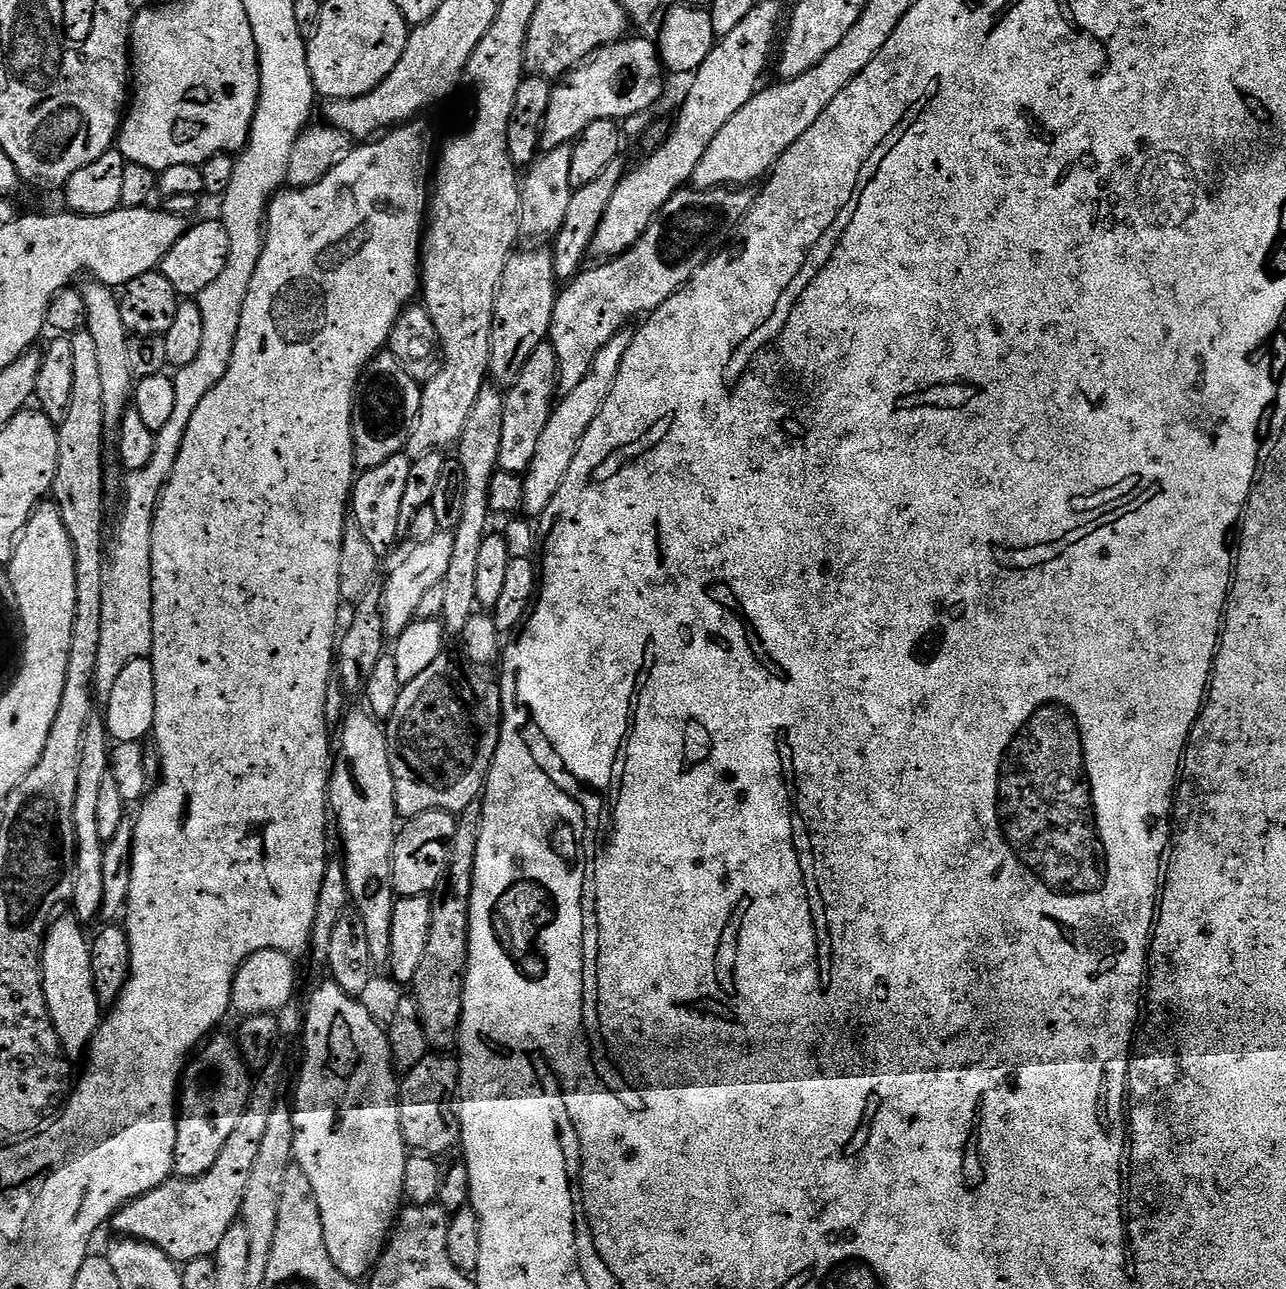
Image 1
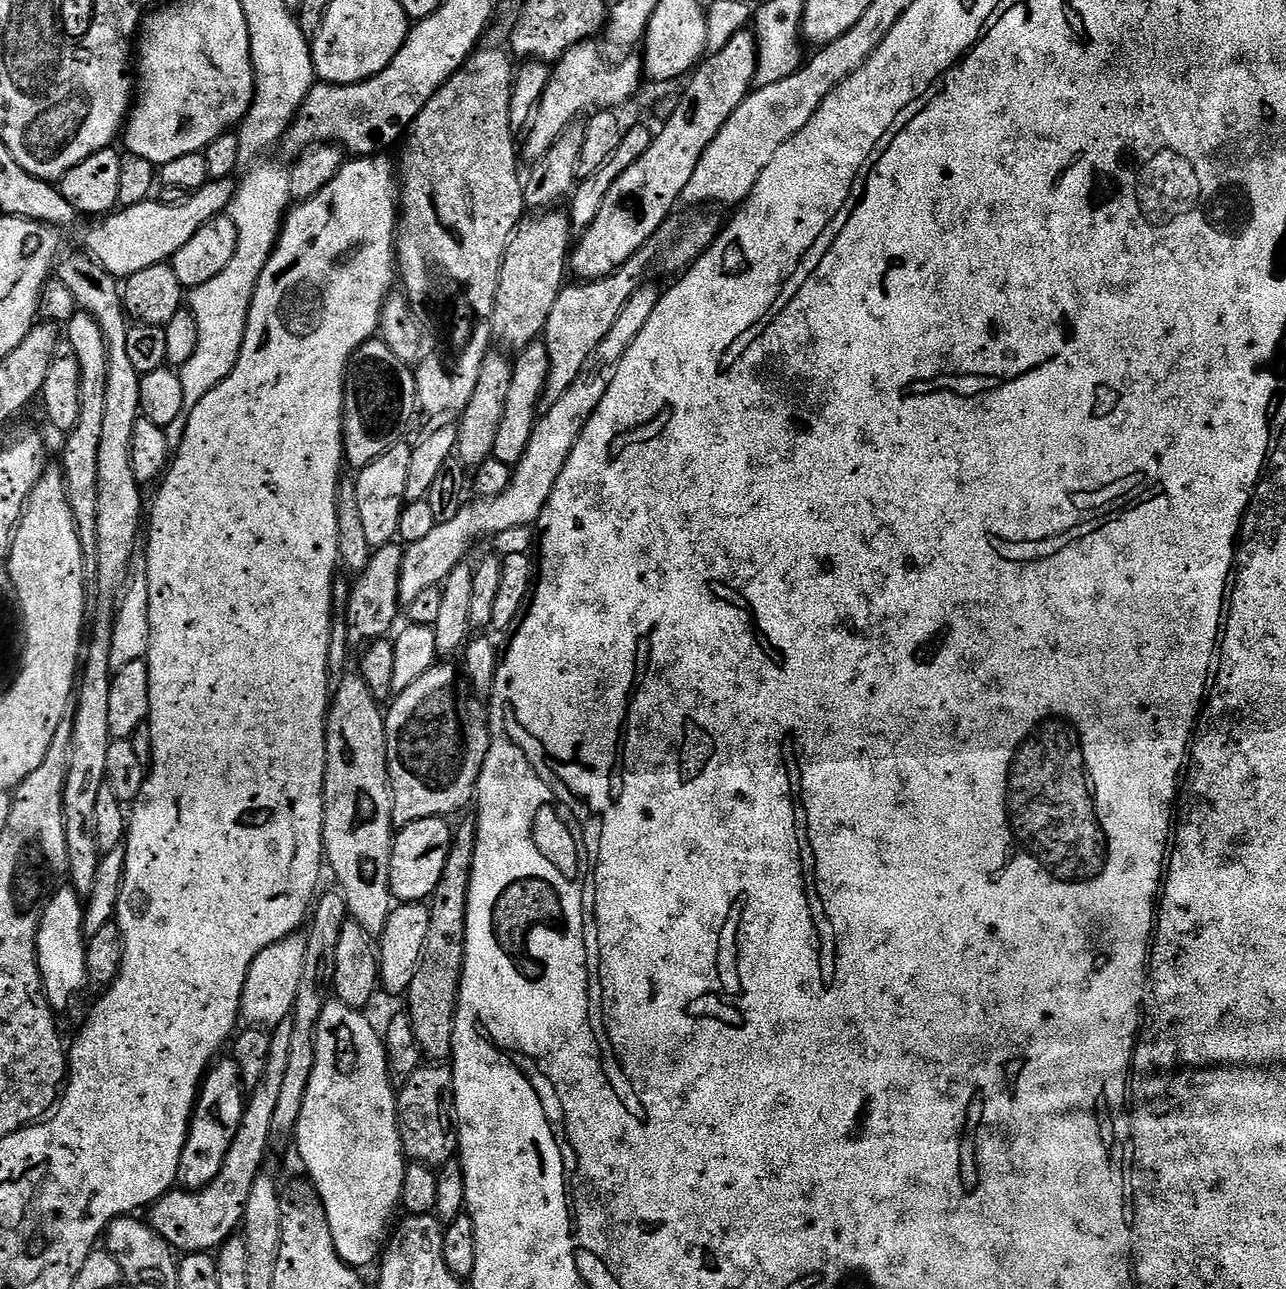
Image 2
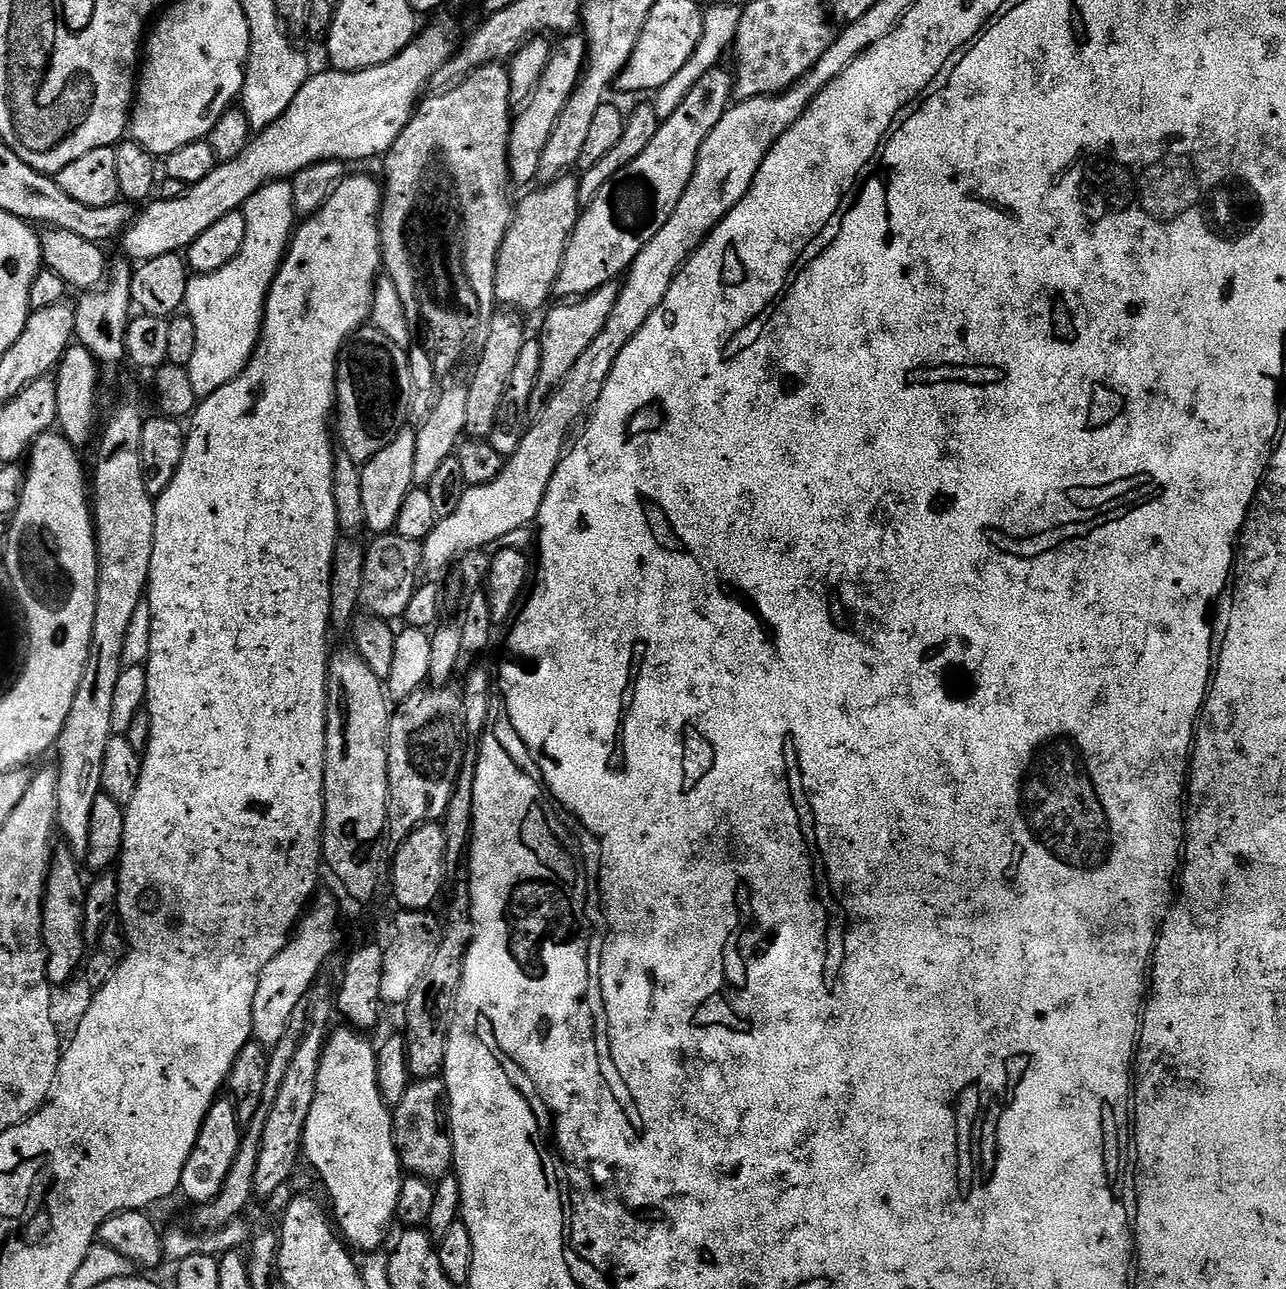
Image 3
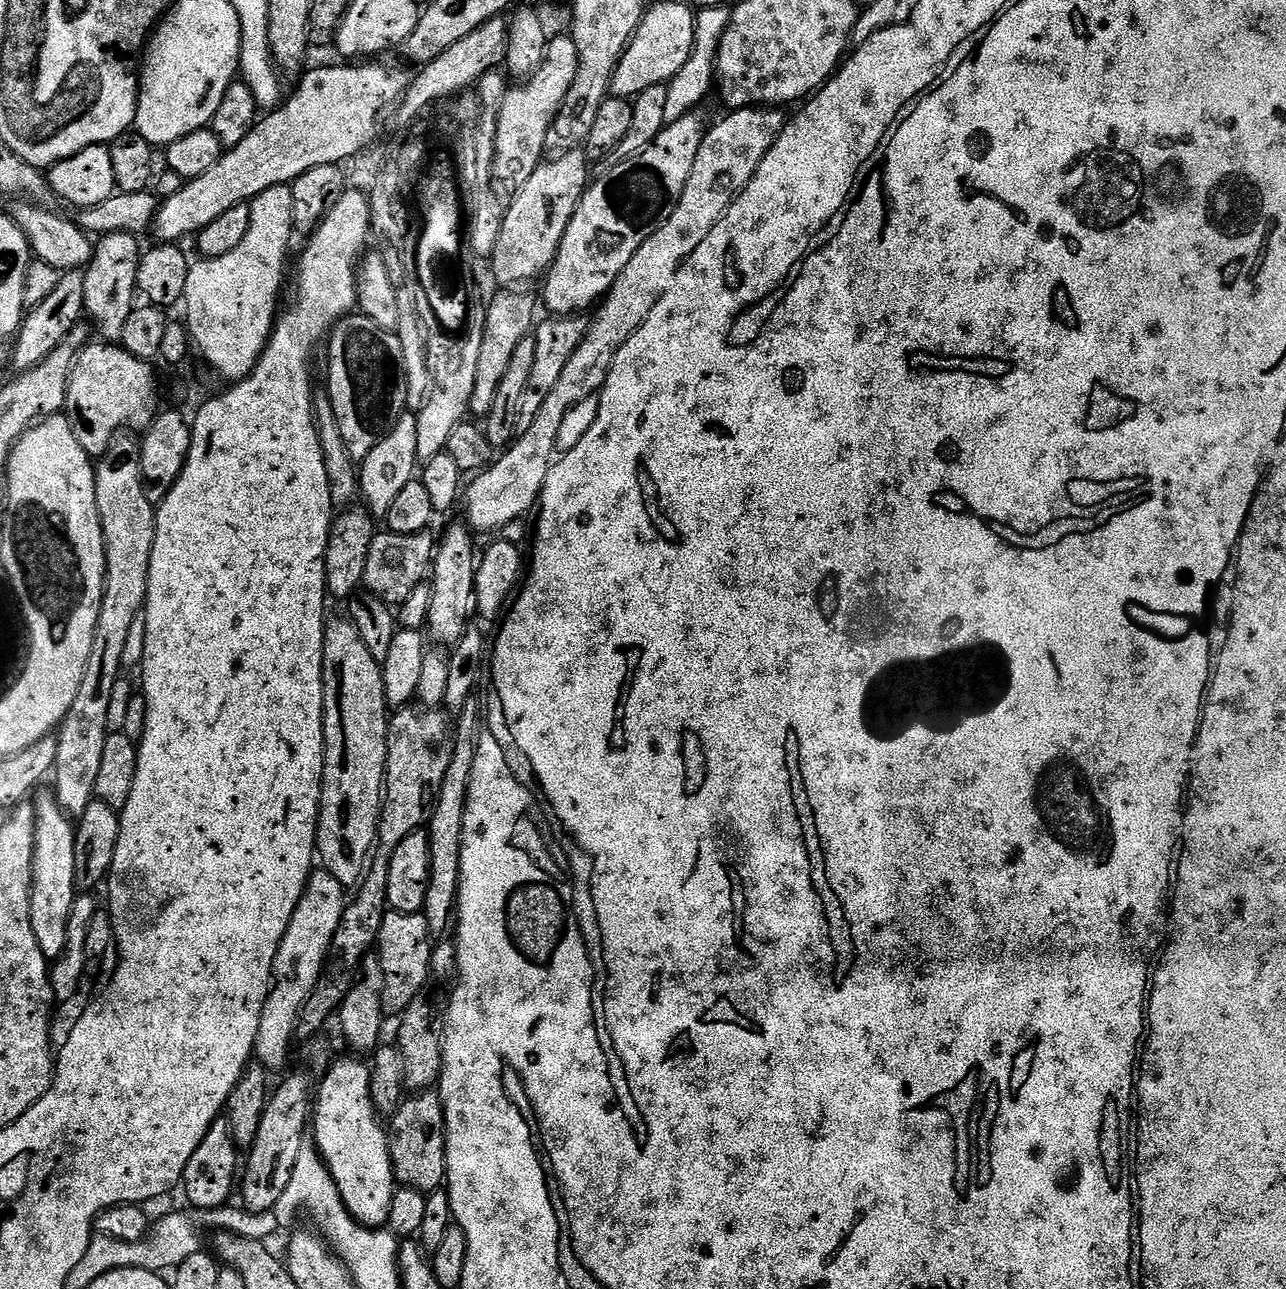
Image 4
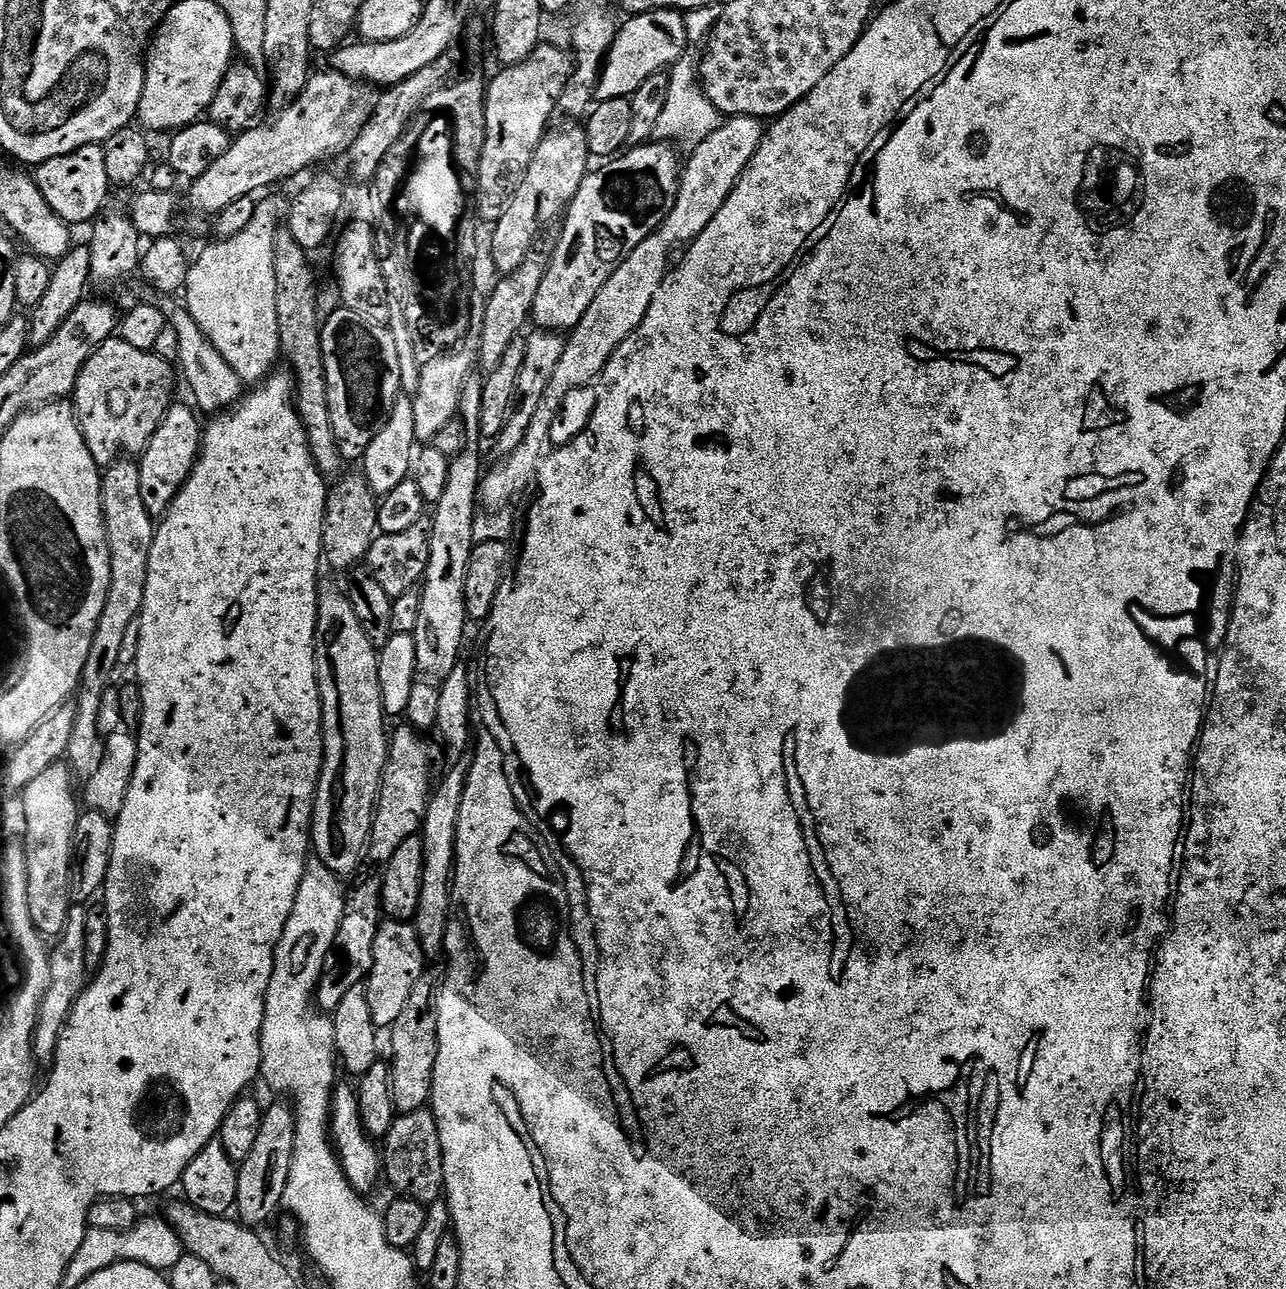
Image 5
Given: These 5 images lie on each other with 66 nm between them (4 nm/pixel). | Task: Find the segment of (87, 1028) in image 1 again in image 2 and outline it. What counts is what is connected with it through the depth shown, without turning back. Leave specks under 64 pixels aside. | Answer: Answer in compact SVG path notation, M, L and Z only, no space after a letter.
M60 886L48 897L48 905L38 926L36 957L40 977L44 980L44 994L53 1013L61 1014L76 1000L76 995L86 988L86 917L82 898L71 886Z

